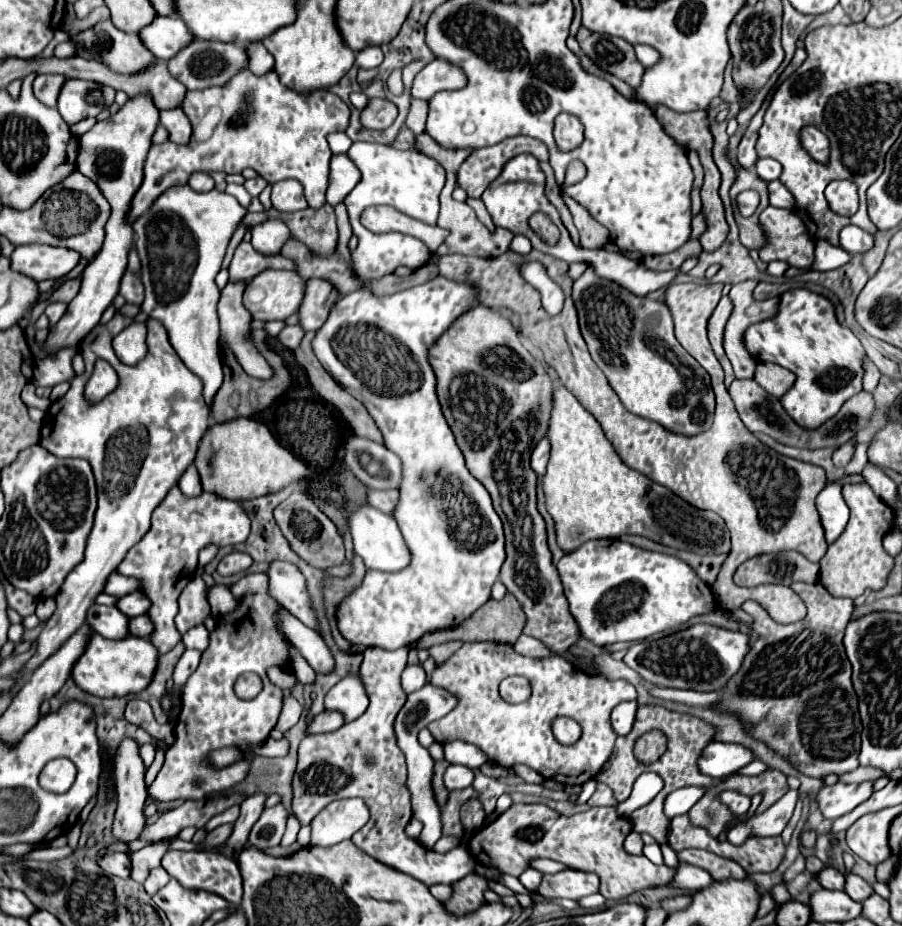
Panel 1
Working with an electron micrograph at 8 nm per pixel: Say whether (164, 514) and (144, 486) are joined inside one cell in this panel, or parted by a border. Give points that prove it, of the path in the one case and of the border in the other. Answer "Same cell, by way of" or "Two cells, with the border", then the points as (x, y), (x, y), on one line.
Two cells, with the border (116, 573), (128, 552), (149, 531), (153, 511), (159, 506), (159, 503), (163, 502), (167, 493), (173, 487), (178, 486)

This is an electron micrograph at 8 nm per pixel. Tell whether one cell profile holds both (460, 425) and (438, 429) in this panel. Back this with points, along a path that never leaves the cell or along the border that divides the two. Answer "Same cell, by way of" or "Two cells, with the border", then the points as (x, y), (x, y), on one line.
Two cells, with the border (435, 375), (437, 376), (437, 395), (443, 415), (465, 458), (467, 469), (475, 478)

